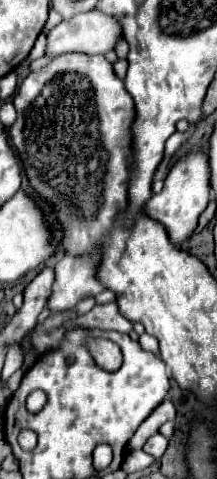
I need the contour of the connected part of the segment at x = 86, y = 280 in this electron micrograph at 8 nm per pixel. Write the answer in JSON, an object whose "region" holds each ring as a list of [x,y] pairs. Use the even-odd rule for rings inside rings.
{"region":[[[90,253],[86,257],[72,257],[64,255],[56,267],[56,279],[52,285],[52,293],[48,297],[48,309],[52,313],[68,311],[78,301],[86,297],[96,297],[104,291],[102,283],[96,279],[96,265],[98,265],[98,253]]]}

